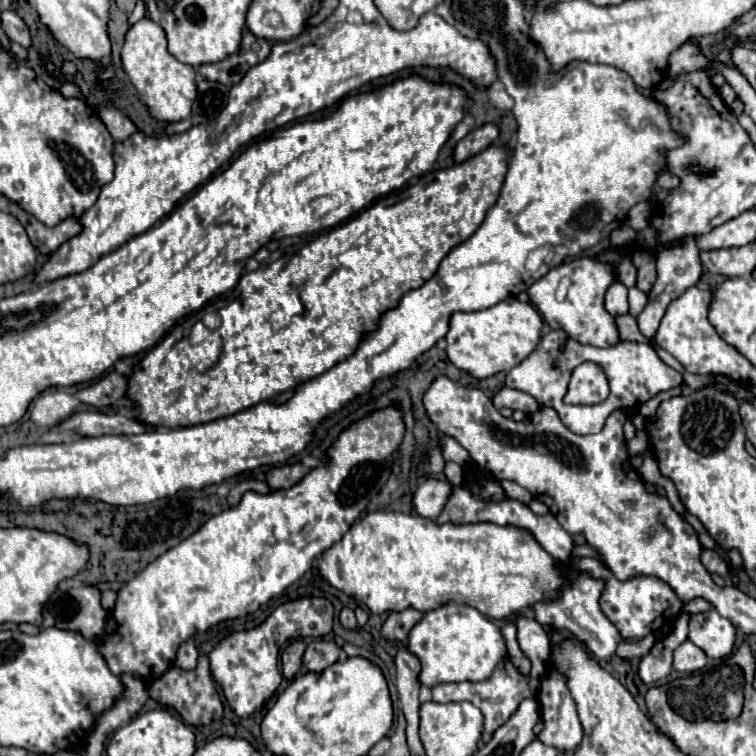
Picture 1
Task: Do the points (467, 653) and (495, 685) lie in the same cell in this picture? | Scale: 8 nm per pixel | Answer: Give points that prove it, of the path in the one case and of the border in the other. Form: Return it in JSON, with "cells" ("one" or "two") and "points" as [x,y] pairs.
{"cells":"two","points":[[431,689],[443,683],[481,682],[487,680],[492,675],[494,668],[507,657]]}

